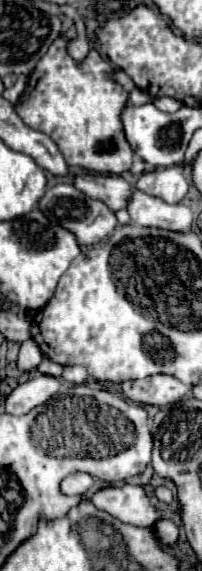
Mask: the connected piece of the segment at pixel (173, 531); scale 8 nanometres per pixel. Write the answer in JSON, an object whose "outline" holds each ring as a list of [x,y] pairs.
{"outline":[[[159,519],[153,523],[153,531],[157,535],[157,539],[169,547],[177,545],[177,539],[179,539],[179,527],[169,521],[169,519]]]}

